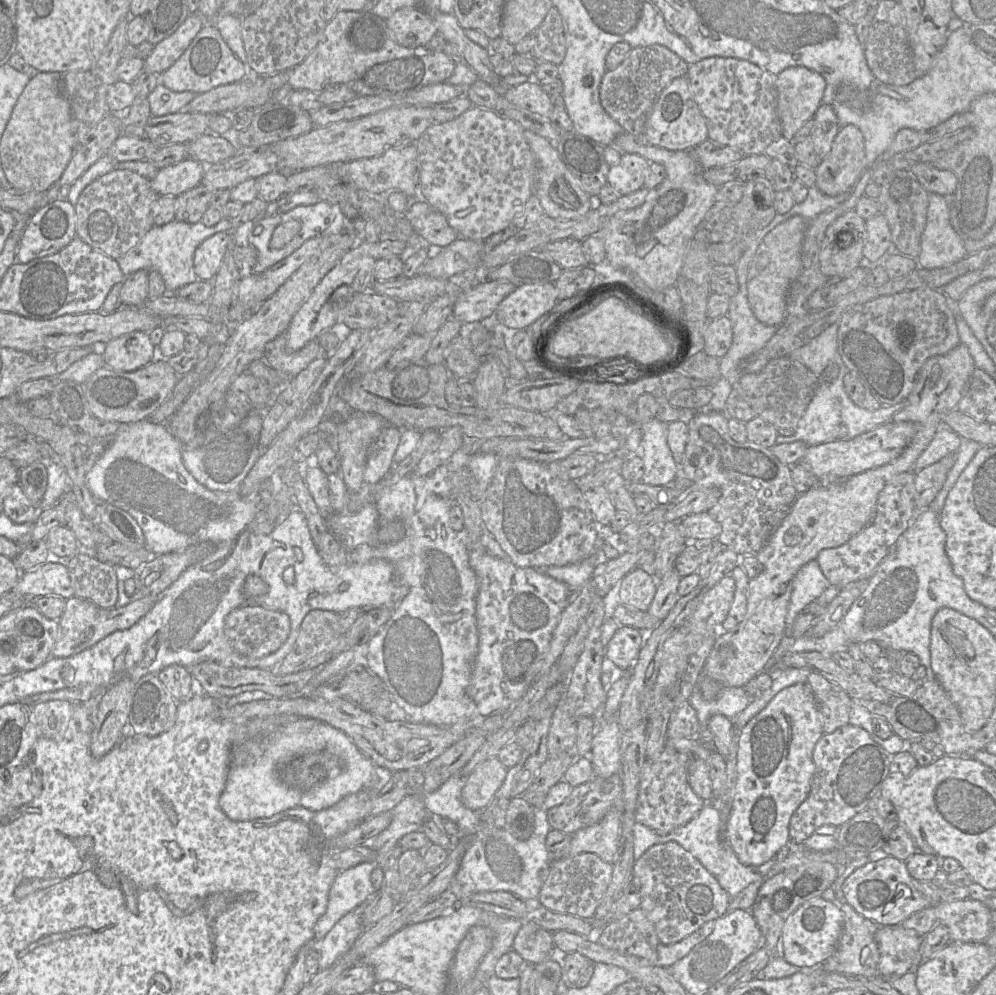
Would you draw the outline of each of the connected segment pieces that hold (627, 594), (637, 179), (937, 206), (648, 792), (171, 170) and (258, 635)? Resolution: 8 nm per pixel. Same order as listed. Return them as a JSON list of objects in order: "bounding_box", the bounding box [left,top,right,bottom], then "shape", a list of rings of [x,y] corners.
[{"bounding_box":[619,568,657,611],"shape":[[[635,568],[619,583],[620,603],[647,611],[657,590],[657,579],[641,568]]]},{"bounding_box":[607,153,650,196],"shape":[[[625,153],[617,165],[610,167],[607,183],[621,196],[632,194],[644,187],[650,164],[640,155]]]},{"bounding_box":[918,193,968,269],"shape":[[[930,193],[926,226],[921,237],[918,267],[935,269],[949,266],[968,255],[964,241],[950,222],[946,197]]]},{"bounding_box":[635,738,712,834],"shape":[[[667,738],[660,756],[644,765],[640,776],[640,787],[635,812],[636,823],[644,824],[659,834],[668,834],[688,823],[706,805],[706,801],[694,793],[688,783],[686,767],[693,757],[707,761],[712,748],[700,739]]]},{"bounding_box":[150,158,205,196],"shape":[[[191,158],[165,166],[150,180],[151,187],[160,196],[178,196],[201,183],[205,167]]]},{"bounding_box":[224,605,290,658],"shape":[[[249,605],[232,610],[224,623],[224,634],[232,647],[240,654],[254,658],[277,651],[287,640],[290,629],[290,618],[286,613]]]}]

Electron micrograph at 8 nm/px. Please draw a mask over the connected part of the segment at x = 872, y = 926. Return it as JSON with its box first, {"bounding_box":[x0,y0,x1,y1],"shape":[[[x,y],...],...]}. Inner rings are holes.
{"bounding_box":[822,903,883,978],"shape":[[[841,903],[844,915],[843,930],[834,953],[822,964],[825,972],[839,972],[847,975],[862,975],[869,978],[883,978],[878,970],[879,951],[875,934],[880,927],[877,923],[856,912],[848,903]]]}

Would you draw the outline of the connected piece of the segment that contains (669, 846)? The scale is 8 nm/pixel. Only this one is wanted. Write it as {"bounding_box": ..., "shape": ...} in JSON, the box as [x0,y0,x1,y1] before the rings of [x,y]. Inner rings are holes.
{"bounding_box":[633,841,731,945],"shape":[[[674,841],[650,847],[633,867],[633,876],[641,883],[641,909],[653,922],[656,934],[664,945],[672,945],[691,935],[705,923],[727,914],[731,897],[717,879],[689,851]]]}

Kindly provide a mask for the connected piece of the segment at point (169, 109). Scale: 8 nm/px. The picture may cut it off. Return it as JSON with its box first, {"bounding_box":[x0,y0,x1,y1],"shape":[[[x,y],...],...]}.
{"bounding_box":[147,84,197,117],"shape":[[[158,84],[147,96],[152,117],[175,114],[195,98],[197,94],[190,91],[174,92]]]}

